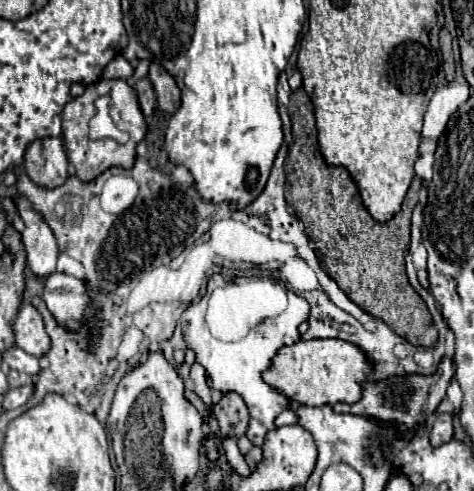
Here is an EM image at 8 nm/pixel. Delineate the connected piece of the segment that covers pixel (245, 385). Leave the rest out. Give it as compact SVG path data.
M202 298L202 302L188 306L182 312L180 324L182 324L182 332L184 332L184 342L190 350L194 350L196 354L196 362L204 366L206 376L212 382L212 388L220 390L222 394L228 392L238 392L242 396L242 400L248 406L250 412L250 428L246 432L246 436L252 440L254 446L262 446L264 438L270 430L274 430L274 420L276 416L286 410L290 406L290 400L286 394L278 392L276 388L268 386L262 380L262 372L268 370L268 366L272 364L272 358L276 356L276 352L284 346L292 346L300 340L300 332L298 326L308 318L310 314L310 306L306 300L302 302L290 302L288 308L278 314L272 320L266 320L262 324L258 324L254 330L250 330L242 340L238 342L222 342L218 338L212 336L212 332L208 330L208 324L204 320L206 316L206 298Z

